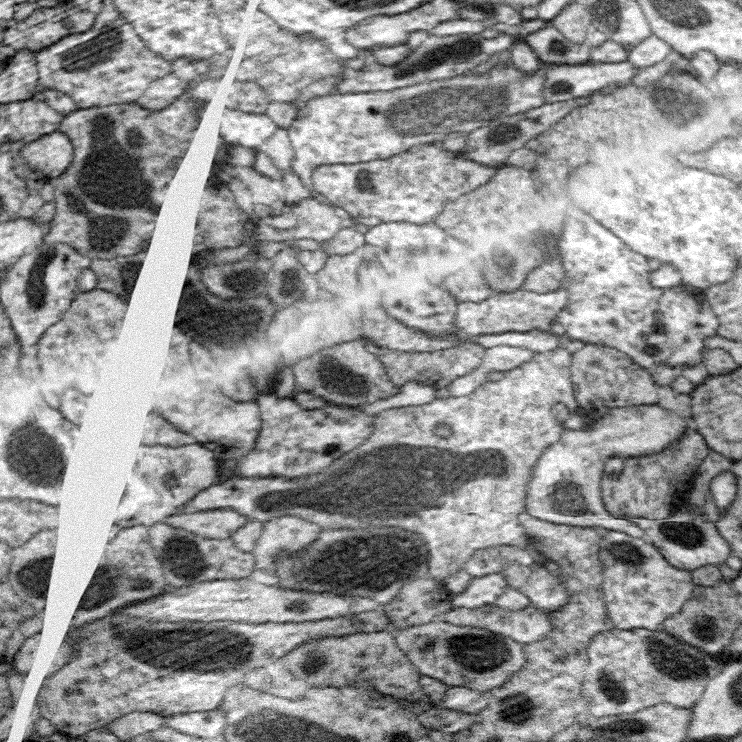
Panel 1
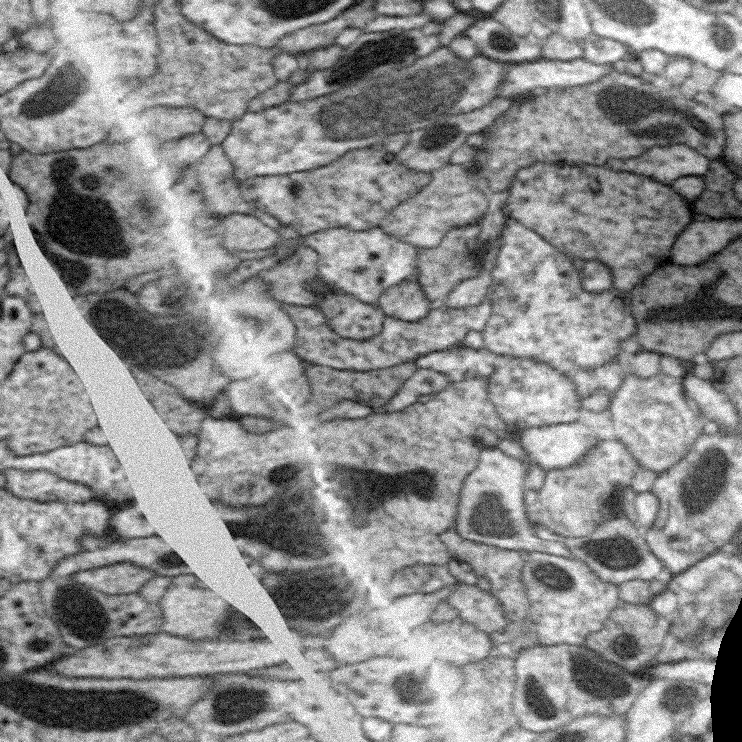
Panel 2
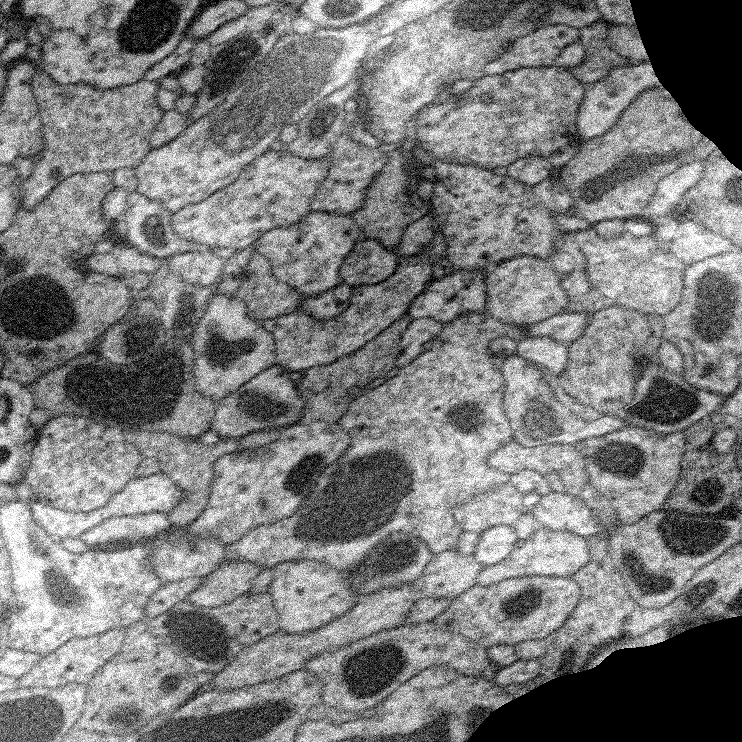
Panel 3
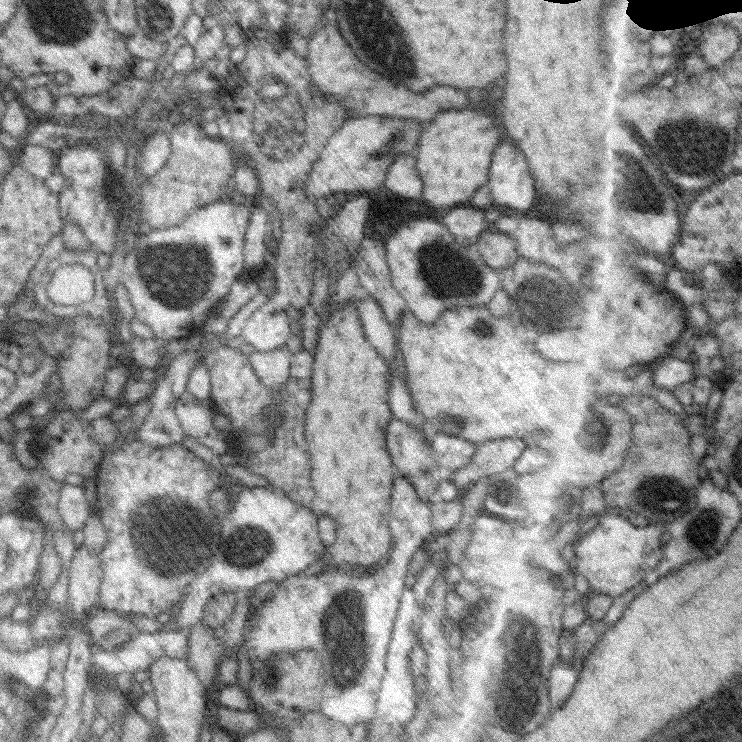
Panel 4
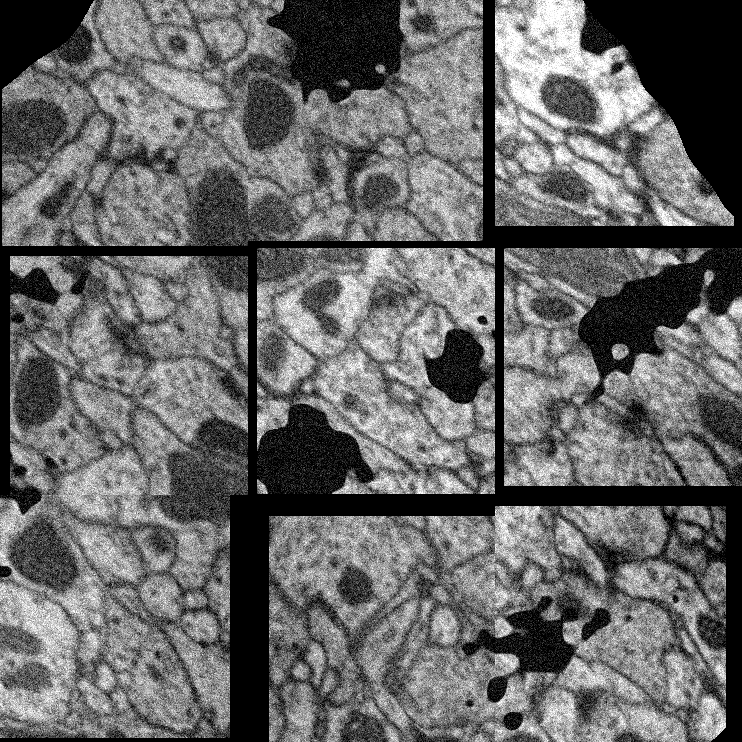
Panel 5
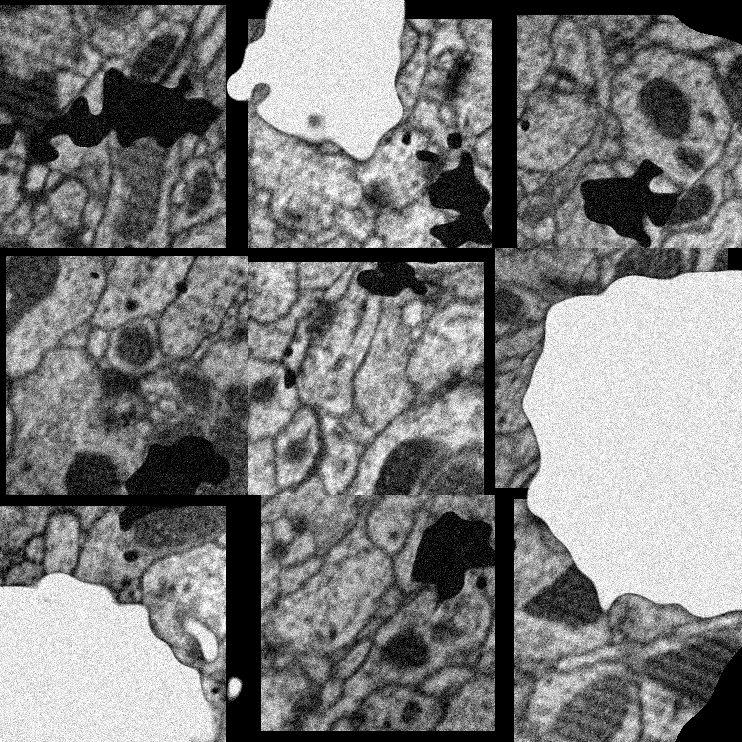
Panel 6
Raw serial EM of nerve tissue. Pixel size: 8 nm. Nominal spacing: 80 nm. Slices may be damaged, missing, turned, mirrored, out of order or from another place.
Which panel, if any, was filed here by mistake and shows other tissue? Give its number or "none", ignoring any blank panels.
4

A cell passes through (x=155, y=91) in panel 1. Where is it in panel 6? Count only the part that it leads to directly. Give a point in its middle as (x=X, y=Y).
(x=44, y=288)

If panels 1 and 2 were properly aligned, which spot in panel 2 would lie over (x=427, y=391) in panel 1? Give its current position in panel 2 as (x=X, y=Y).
(x=360, y=407)

